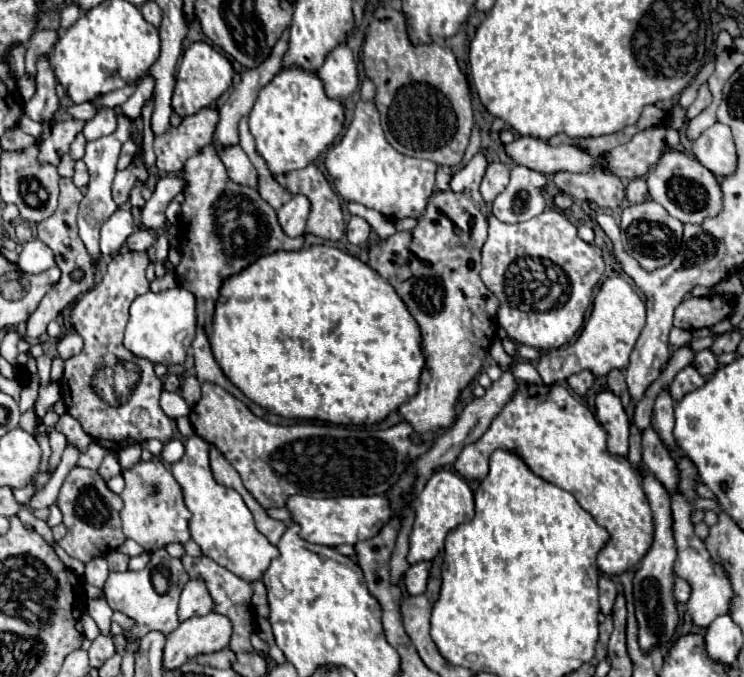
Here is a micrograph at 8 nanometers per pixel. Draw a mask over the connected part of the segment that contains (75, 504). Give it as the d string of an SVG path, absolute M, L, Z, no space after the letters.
M72 467L68 477L62 483L60 495L56 499L58 509L64 515L64 525L66 525L66 535L58 541L58 545L74 559L80 559L82 563L88 563L94 557L104 557L118 549L126 537L122 533L122 523L120 523L120 509L122 509L122 499L120 495L112 493L106 487L106 481L100 477L98 471L84 469L84 467Z

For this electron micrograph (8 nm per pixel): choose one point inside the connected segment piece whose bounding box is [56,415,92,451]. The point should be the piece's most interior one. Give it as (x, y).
(70, 427)

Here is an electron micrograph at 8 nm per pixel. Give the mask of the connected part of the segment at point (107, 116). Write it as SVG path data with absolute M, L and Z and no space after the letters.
M98 109L98 115L90 121L86 121L86 127L84 127L84 137L86 141L92 141L92 139L100 139L104 135L110 135L112 131L116 129L116 117L112 113L112 109Z

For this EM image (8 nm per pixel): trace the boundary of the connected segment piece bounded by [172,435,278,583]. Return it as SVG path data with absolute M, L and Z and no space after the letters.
M192 435L184 441L184 445L186 445L186 453L178 463L172 465L172 475L180 483L184 491L186 507L192 513L192 519L188 525L192 539L200 545L202 555L226 567L240 579L248 583L262 579L270 561L278 557L278 549L256 529L252 513L248 511L242 497L236 491L226 489L214 481L210 463L208 463L210 443L200 439L198 435Z

